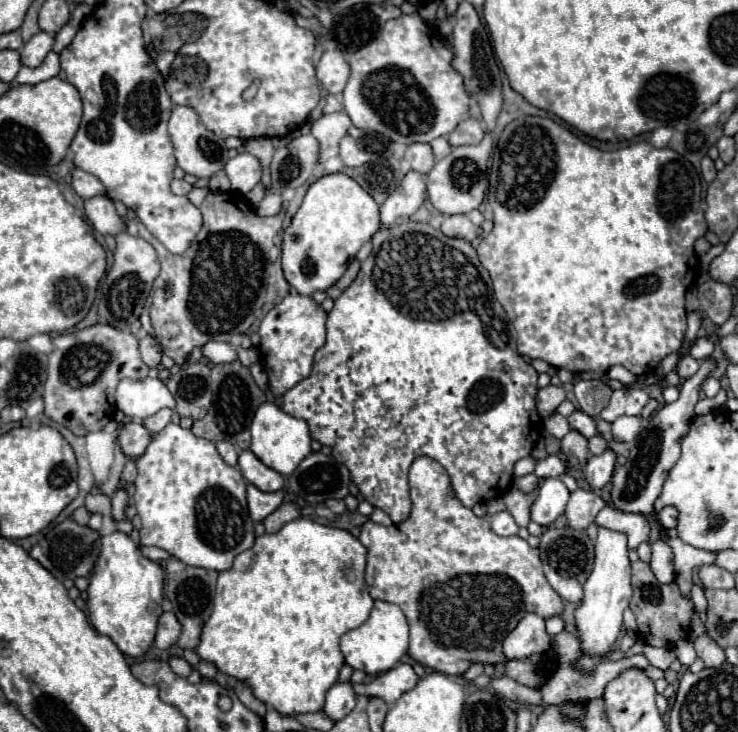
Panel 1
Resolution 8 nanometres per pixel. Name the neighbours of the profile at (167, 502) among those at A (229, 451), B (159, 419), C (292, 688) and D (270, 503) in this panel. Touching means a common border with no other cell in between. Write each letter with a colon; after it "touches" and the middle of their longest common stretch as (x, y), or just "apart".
A: touches (221, 457)
B: touches (162, 429)
C: touches (237, 555)
D: touches (247, 504)

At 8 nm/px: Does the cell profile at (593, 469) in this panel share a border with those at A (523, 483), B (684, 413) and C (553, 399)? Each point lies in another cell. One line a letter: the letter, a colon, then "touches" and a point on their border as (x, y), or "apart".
A: apart
B: touches (613, 472)
C: apart

